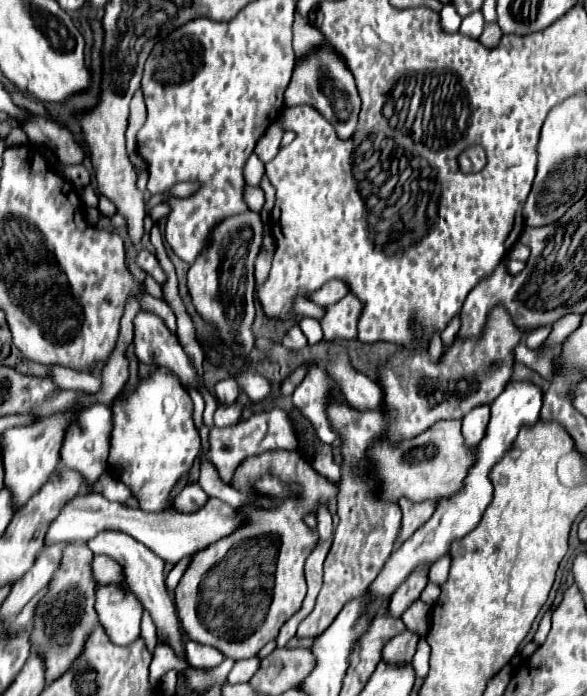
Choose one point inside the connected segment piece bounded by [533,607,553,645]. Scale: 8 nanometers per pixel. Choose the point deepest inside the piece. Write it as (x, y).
(544, 626)

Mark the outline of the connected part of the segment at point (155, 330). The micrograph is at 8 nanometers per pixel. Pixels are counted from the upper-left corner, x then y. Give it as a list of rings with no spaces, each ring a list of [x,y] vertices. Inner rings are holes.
[[[139,311],[133,319],[133,333],[135,357],[141,363],[163,365],[181,379],[181,385],[197,389],[197,375],[189,357],[179,345],[177,335],[173,335],[157,315]]]

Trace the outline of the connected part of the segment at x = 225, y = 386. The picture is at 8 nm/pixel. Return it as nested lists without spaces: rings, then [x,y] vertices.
[[[223,379],[223,381],[215,383],[215,397],[221,405],[231,405],[239,397],[239,387],[231,379]]]

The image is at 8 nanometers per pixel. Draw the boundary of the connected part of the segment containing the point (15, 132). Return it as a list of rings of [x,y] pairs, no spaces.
[[[15,127],[15,129],[11,129],[11,133],[9,133],[9,137],[7,137],[7,147],[13,147],[13,145],[27,145],[29,141],[27,141],[27,135],[23,133],[23,129],[19,129],[19,127]]]

